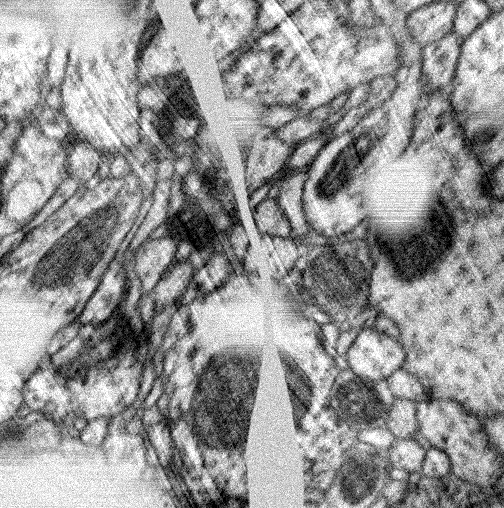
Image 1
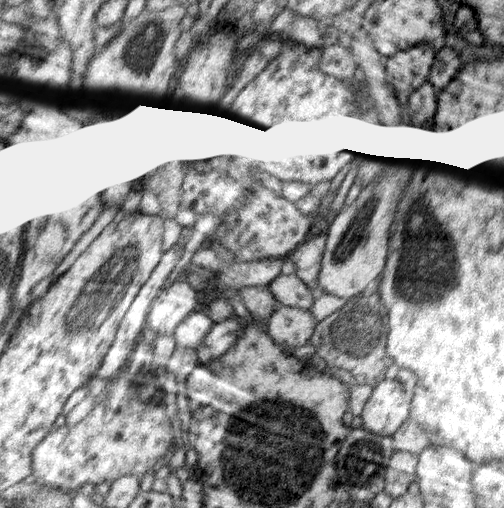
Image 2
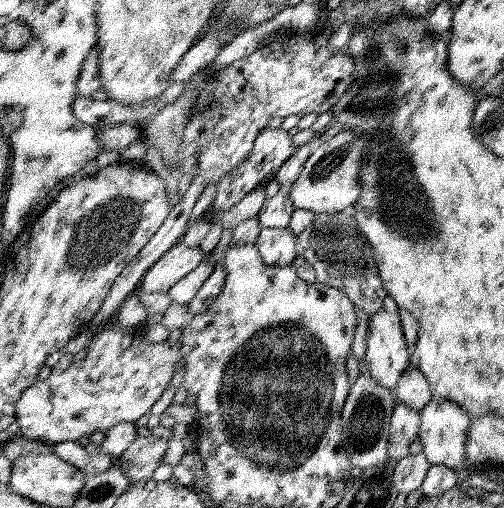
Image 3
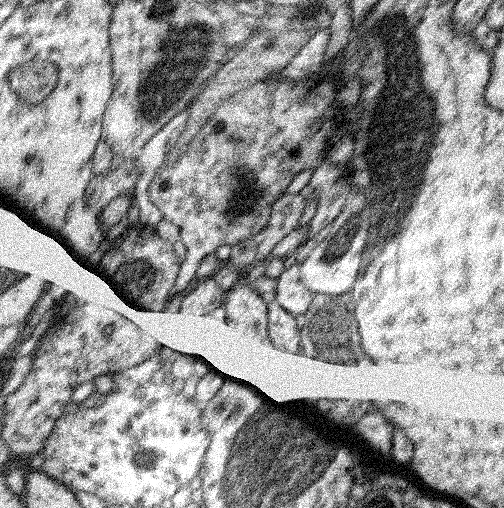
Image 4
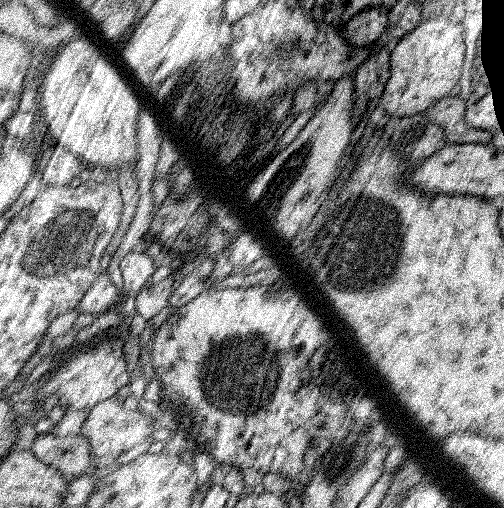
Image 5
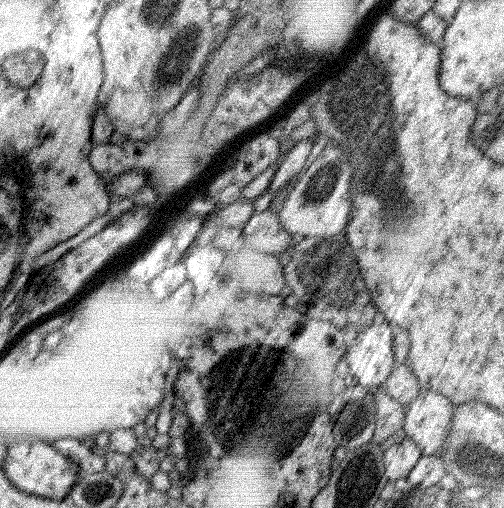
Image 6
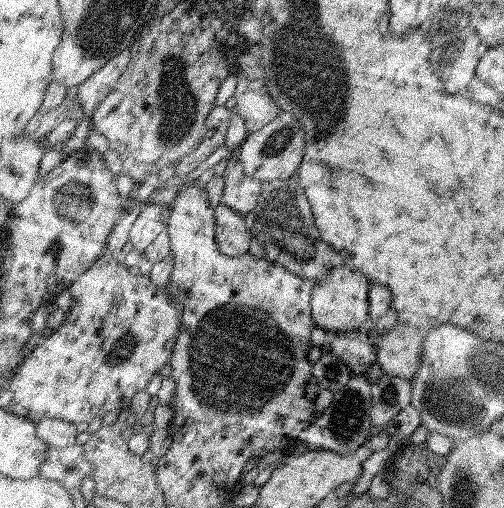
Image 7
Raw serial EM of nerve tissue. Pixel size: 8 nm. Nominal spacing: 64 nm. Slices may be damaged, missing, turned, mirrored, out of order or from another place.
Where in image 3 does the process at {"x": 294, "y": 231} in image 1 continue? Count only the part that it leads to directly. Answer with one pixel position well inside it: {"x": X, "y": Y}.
{"x": 289, "y": 172}

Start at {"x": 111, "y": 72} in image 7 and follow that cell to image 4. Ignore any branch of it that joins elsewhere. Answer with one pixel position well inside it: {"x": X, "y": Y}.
{"x": 154, "y": 155}

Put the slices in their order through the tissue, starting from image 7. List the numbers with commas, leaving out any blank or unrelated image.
7, 4, 6, 3, 2, 1, 5

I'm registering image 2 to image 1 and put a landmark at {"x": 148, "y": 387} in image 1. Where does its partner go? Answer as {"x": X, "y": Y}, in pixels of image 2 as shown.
{"x": 177, "y": 443}

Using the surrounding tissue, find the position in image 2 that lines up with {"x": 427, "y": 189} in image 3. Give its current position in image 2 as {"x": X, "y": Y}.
{"x": 438, "y": 227}

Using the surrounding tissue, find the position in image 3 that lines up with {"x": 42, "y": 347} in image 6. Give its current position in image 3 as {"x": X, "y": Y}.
{"x": 42, "y": 362}

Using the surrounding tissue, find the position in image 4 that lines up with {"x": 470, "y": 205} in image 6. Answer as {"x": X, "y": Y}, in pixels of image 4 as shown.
{"x": 484, "y": 243}

